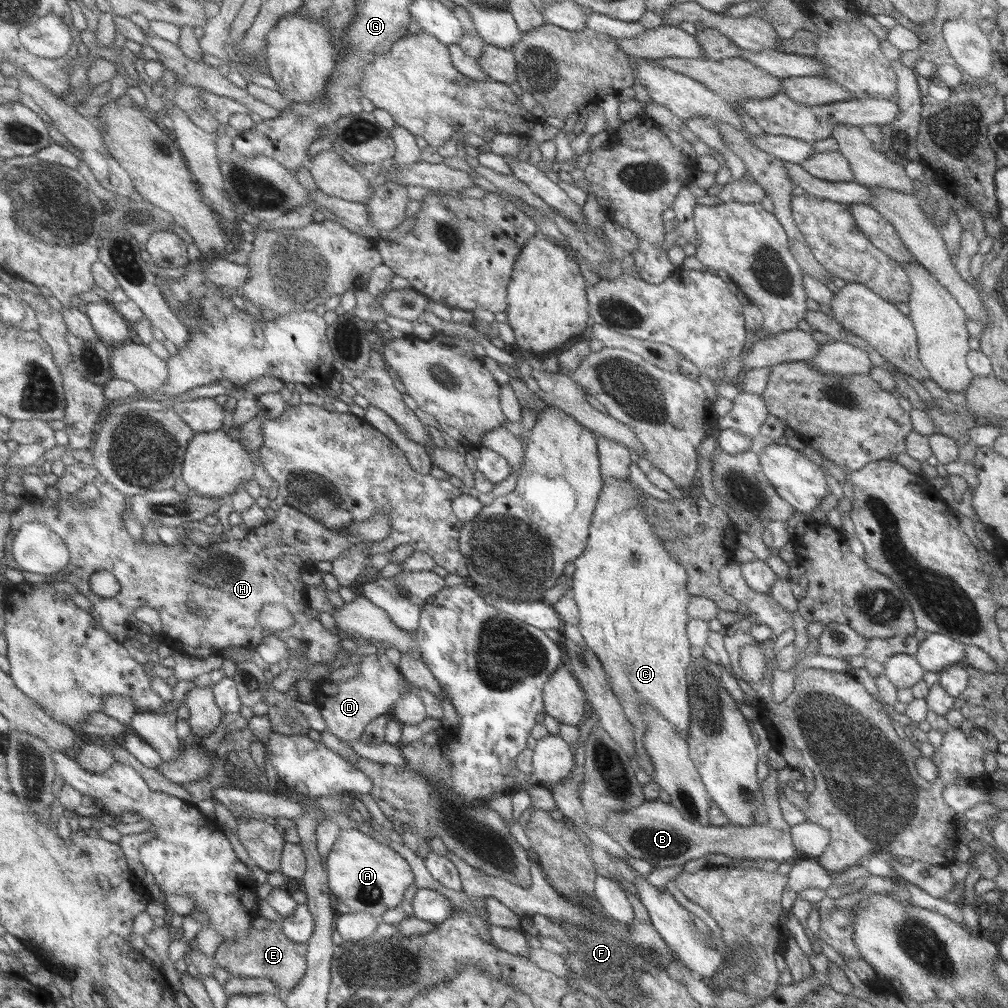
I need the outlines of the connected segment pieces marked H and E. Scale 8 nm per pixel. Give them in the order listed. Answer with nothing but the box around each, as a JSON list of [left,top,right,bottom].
[[5,462,391,671],[214,922,308,998]]

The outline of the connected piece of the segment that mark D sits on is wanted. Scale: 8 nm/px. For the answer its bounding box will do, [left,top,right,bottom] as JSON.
[315,654,411,744]

